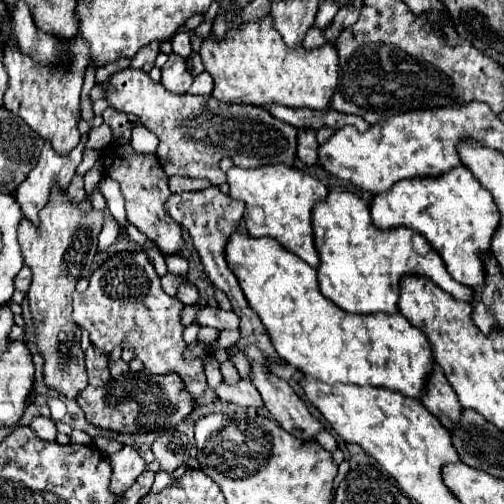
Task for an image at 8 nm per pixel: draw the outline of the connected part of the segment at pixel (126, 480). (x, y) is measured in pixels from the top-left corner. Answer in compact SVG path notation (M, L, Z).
M123 446L119 452L111 454L111 468L113 468L111 492L123 494L145 470L145 460L133 446Z

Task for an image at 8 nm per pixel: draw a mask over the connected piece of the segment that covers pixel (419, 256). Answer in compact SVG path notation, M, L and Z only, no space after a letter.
M329 188L327 198L317 202L311 214L315 248L321 260L317 266L319 290L339 308L351 314L395 314L399 300L399 278L407 272L429 276L437 286L459 300L473 300L473 290L457 284L449 276L441 256L421 234L405 226L395 230L377 228L371 222L369 206L355 192L345 188Z

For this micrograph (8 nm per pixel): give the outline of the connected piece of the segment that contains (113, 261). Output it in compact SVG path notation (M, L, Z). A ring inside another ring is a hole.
M115 252L91 274L89 288L83 294L73 292L73 320L89 330L91 342L101 352L109 354L117 344L133 348L149 374L177 372L185 380L191 396L201 398L207 388L203 362L201 358L193 362L183 360L187 344L181 336L181 310L183 304L163 292L159 276L145 252Z

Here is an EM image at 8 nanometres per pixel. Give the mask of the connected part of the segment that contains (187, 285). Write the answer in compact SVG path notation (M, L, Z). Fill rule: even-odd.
M183 282L183 284L177 288L177 298L179 298L183 304L197 304L197 302L199 302L199 290L197 290L197 286L193 286L191 282Z

